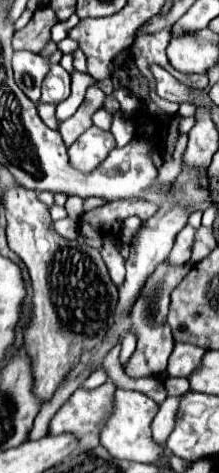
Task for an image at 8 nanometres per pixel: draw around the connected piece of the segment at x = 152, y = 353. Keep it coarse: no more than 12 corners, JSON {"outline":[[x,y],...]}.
{"outline":[[159,265],[131,309],[133,379],[167,379],[169,293],[191,265]]}

